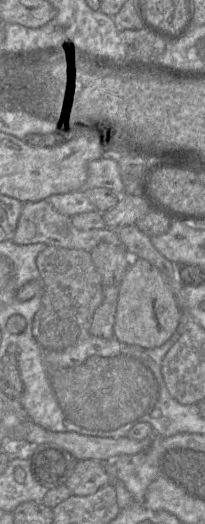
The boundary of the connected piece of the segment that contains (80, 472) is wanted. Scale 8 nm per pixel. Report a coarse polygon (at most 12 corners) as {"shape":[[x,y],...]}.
{"shape":[[77,461],[64,486],[74,496],[95,493],[111,482],[104,463]]}

